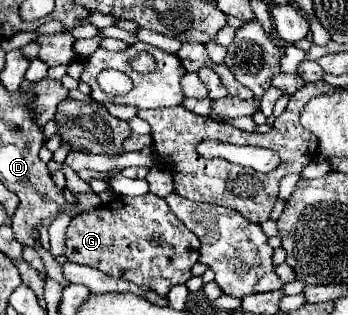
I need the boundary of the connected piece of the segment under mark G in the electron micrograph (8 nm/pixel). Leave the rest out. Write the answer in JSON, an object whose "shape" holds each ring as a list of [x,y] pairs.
{"shape":[[[154,193],[138,197],[116,195],[100,209],[76,215],[68,227],[66,241],[66,257],[72,263],[96,267],[112,277],[124,277],[158,295],[166,295],[172,285],[190,279],[190,269],[200,255],[198,249],[198,237]]]}

